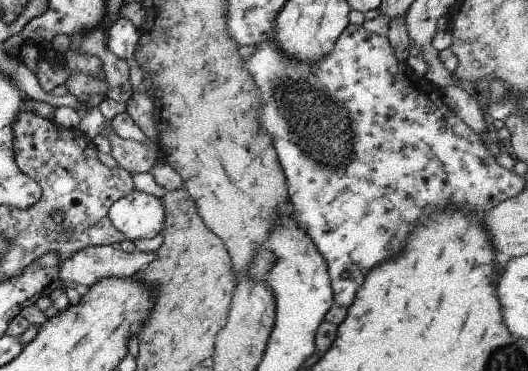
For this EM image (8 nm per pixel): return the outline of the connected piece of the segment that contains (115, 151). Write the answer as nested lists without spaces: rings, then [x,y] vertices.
[[[106,122],[100,136],[108,139],[110,155],[117,165],[130,173],[148,172],[160,155],[157,143],[151,139],[146,141],[125,140],[112,131],[110,122]]]

